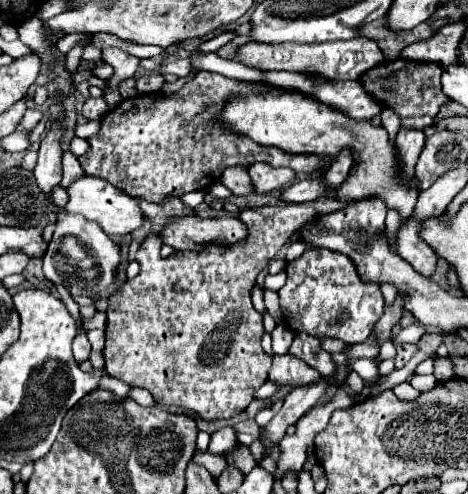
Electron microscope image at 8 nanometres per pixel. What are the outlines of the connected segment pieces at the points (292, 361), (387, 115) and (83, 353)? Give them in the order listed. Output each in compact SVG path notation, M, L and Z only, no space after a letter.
M291 354L285 356L273 356L273 366L269 370L269 382L273 382L279 390L283 388L299 388L311 382L319 382L321 374L313 372L303 360L297 360Z
M385 108L385 110L383 110L383 126L387 128L389 136L395 138L395 136L397 136L397 130L401 128L401 118L399 118L391 108Z
M79 332L73 340L73 356L77 362L83 362L89 358L89 352L91 352L91 344L87 340L87 334L85 332Z

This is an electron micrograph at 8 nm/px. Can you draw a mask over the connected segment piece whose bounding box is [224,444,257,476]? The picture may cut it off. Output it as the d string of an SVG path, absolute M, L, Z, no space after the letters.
M238 444L234 449L226 452L224 455L228 464L237 468L244 476L257 465L247 446Z

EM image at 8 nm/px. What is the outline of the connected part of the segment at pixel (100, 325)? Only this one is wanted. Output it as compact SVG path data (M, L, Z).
M96 312L95 315L90 319L81 316L80 320L86 330L105 330L107 324L107 317L105 312Z

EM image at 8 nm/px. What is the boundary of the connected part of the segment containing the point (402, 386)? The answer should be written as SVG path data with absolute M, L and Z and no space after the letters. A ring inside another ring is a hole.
M409 382L397 384L397 386L393 388L393 392L397 394L399 400L403 398L403 400L407 400L407 402L411 402L411 400L415 400L415 396L419 396L419 392L417 392Z

